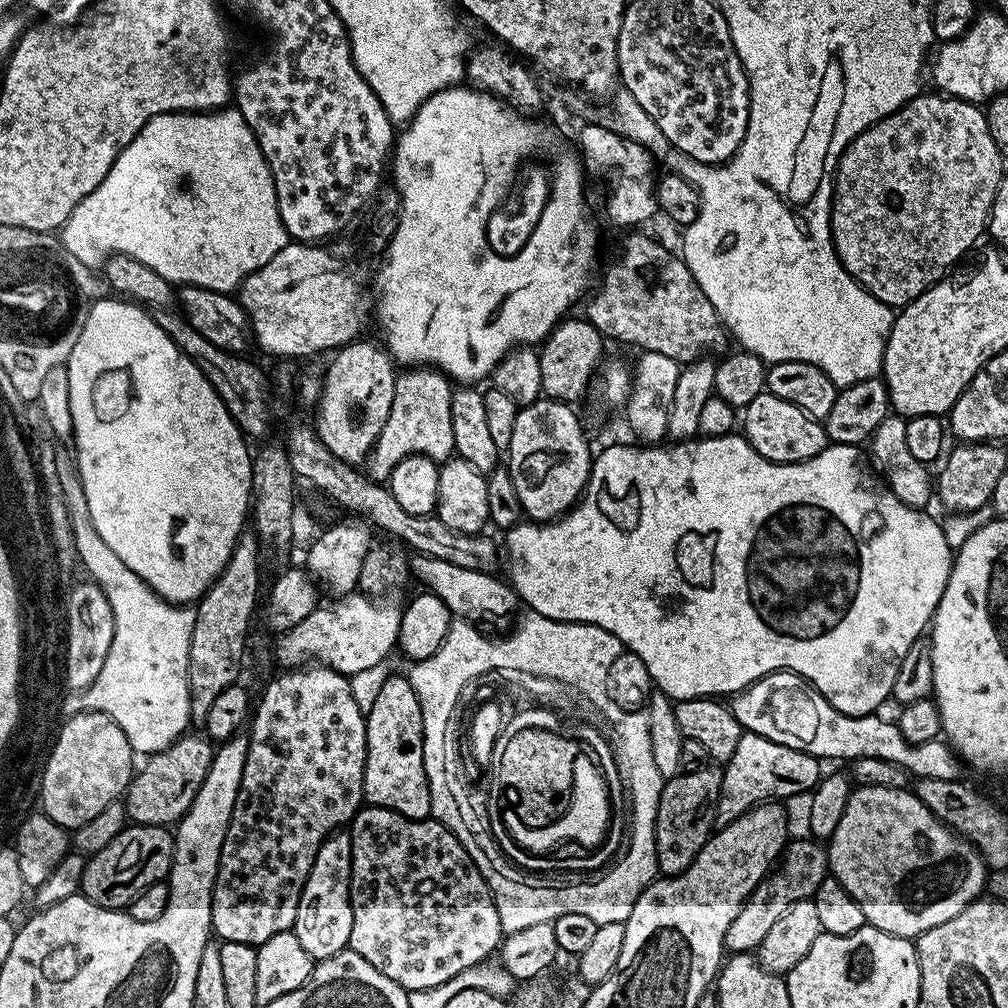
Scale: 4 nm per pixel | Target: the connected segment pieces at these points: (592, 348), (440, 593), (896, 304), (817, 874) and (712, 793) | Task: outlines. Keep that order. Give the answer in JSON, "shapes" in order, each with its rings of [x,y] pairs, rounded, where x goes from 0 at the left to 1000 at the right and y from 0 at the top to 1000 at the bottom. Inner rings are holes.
{"shapes":[[[[581,315],[567,316],[557,317],[534,345],[538,363],[538,390],[545,397],[572,399],[571,397],[577,396],[582,389],[584,392],[585,382],[600,356],[600,334],[596,333],[595,328]]],[[[416,550],[407,556],[407,567],[410,572],[421,578],[420,582],[431,588],[448,606],[449,612],[460,617],[477,617],[476,615],[500,615],[514,600],[514,592],[503,574],[486,567],[458,565],[447,558],[438,558],[438,554],[427,554]]],[[[914,93],[900,99],[887,113],[875,117],[865,123],[855,133],[851,133],[839,145],[833,154],[833,162],[829,164],[829,174],[825,185],[825,243],[829,246],[829,255],[837,263],[839,269],[849,277],[871,300],[892,308],[904,298],[910,298],[920,286],[937,277],[945,265],[947,258],[952,258],[964,246],[964,241],[973,233],[977,233],[980,214],[984,210],[984,201],[992,184],[993,175],[997,174],[997,156],[990,153],[990,145],[986,145],[986,137],[982,137],[982,125],[978,121],[976,111],[969,104],[959,99],[948,99],[944,95],[920,95]]],[[[783,832],[771,849],[769,857],[762,862],[761,867],[752,875],[750,882],[742,888],[741,893],[734,898],[728,915],[724,915],[723,921],[720,922],[718,939],[723,945],[749,945],[754,939],[756,931],[764,927],[768,915],[772,915],[772,911],[776,911],[776,907],[780,907],[780,903],[784,903],[788,895],[804,893],[808,883],[812,883],[818,869],[822,868],[818,838],[809,832],[801,832]]],[[[699,760],[659,775],[651,809],[651,860],[659,869],[678,869],[708,824],[717,765]]]]}

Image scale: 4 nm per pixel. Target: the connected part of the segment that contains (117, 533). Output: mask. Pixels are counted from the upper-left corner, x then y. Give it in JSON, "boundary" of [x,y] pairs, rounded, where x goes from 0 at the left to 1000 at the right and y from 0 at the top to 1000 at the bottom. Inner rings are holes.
{"boundary":[[[104,296],[94,299],[89,306],[85,310],[81,329],[65,360],[68,369],[69,412],[72,416],[70,436],[75,438],[73,461],[85,490],[87,514],[93,526],[97,526],[101,538],[105,538],[105,542],[109,542],[109,546],[113,546],[113,550],[117,550],[117,554],[121,554],[121,558],[125,558],[125,562],[129,562],[129,565],[133,565],[133,569],[137,569],[145,581],[152,583],[161,594],[171,599],[193,600],[206,586],[206,582],[214,578],[224,558],[228,558],[228,550],[238,537],[238,529],[243,527],[248,512],[250,452],[242,441],[244,434],[200,367],[196,367],[193,359],[164,331],[161,323],[157,323],[142,305],[119,296]]]}

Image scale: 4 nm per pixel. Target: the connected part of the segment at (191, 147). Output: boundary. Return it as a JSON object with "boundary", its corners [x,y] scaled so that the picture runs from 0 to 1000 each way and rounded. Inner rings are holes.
{"boundary":[[[223,105],[209,111],[166,111],[149,117],[149,121],[145,121],[145,125],[141,125],[139,132],[131,138],[129,145],[125,145],[119,150],[117,157],[109,165],[105,177],[101,177],[99,184],[77,200],[76,206],[63,222],[62,232],[63,232],[63,250],[77,256],[91,267],[98,267],[109,252],[118,252],[149,264],[149,268],[157,268],[157,272],[161,272],[161,276],[171,279],[172,283],[191,282],[200,284],[204,288],[227,292],[233,291],[237,287],[238,281],[247,272],[264,264],[264,260],[268,260],[268,256],[272,256],[272,252],[276,252],[276,248],[280,248],[288,240],[286,229],[280,224],[280,216],[276,212],[276,200],[268,165],[248,129],[244,117],[240,117],[238,108],[233,105]]]}

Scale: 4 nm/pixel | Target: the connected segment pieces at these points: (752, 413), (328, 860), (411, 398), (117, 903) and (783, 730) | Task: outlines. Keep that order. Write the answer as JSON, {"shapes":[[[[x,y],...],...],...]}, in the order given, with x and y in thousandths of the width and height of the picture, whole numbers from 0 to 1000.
{"shapes":[[[[758,388],[744,399],[744,403],[736,409],[736,432],[743,442],[756,454],[769,460],[791,460],[811,452],[823,438],[817,429],[817,422],[813,417],[804,415],[792,403],[784,403],[784,399],[776,399],[764,388]]],[[[334,823],[319,835],[315,847],[312,851],[312,859],[308,859],[308,867],[304,871],[304,879],[296,895],[293,927],[296,935],[300,935],[300,942],[310,948],[311,953],[326,952],[331,946],[342,943],[347,935],[347,919],[351,919],[351,907],[347,903],[347,871],[349,870],[349,831],[344,824]]],[[[409,363],[393,374],[391,399],[387,399],[387,415],[379,423],[379,431],[371,438],[363,457],[365,475],[384,478],[391,462],[404,452],[418,451],[434,458],[449,455],[450,418],[446,416],[449,382],[439,369],[424,363]]],[[[131,817],[124,820],[123,824],[117,827],[117,831],[113,831],[113,835],[105,839],[105,843],[90,846],[83,859],[82,888],[102,901],[126,902],[131,893],[141,887],[141,883],[145,883],[145,879],[160,876],[170,866],[174,842],[175,834],[166,820],[157,817]]],[[[769,670],[758,671],[750,678],[742,680],[736,687],[731,687],[725,691],[724,701],[728,712],[732,712],[735,723],[738,726],[747,726],[756,732],[764,732],[764,736],[772,736],[776,740],[784,740],[784,744],[796,744],[796,748],[809,750],[814,756],[820,754],[838,754],[844,756],[851,752],[875,752],[875,756],[883,756],[887,760],[900,766],[905,772],[938,772],[939,774],[953,773],[958,766],[958,759],[948,749],[943,738],[936,732],[930,732],[923,736],[899,736],[895,732],[895,724],[884,713],[876,714],[873,708],[862,708],[860,710],[844,710],[835,708],[825,699],[814,687],[807,683],[801,677],[790,677],[794,679],[782,679],[770,687]]]]}

